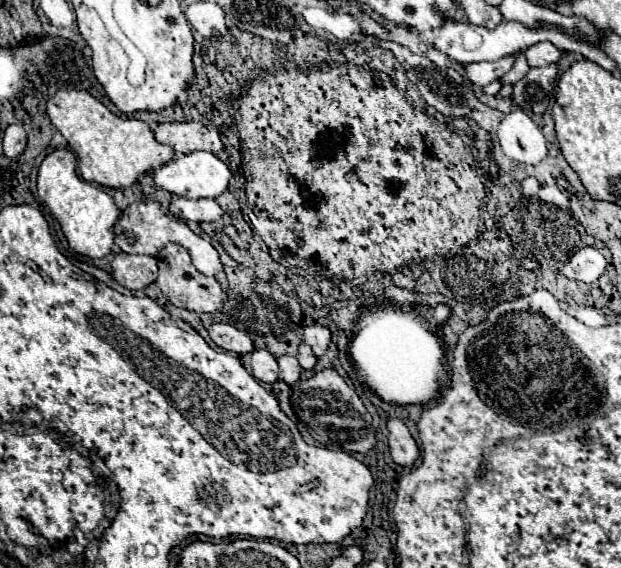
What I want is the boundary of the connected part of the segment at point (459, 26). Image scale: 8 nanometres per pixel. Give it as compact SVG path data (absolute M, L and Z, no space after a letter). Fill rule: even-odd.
M503 19L495 29L487 29L481 25L473 25L473 23L459 23L459 21L447 21L441 29L439 29L439 37L433 41L433 45L447 53L453 61L457 63L477 63L477 61L497 61L513 51L519 49L527 49L531 45L537 43L537 29L529 29L521 23L513 23Z

